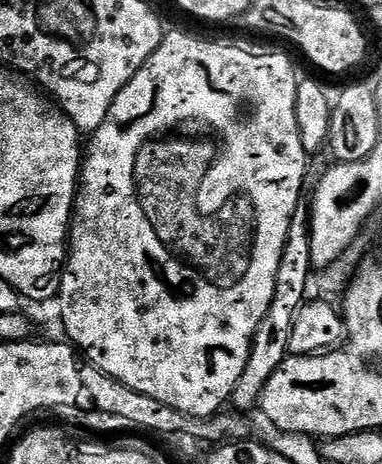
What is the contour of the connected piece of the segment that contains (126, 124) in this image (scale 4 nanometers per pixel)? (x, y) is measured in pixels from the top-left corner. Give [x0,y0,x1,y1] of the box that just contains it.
[59,30,310,418]

